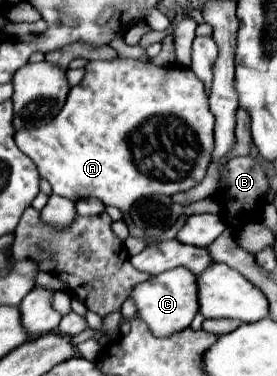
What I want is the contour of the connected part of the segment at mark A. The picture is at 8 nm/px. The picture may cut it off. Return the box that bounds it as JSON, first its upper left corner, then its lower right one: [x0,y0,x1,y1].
[16,59,214,214]

